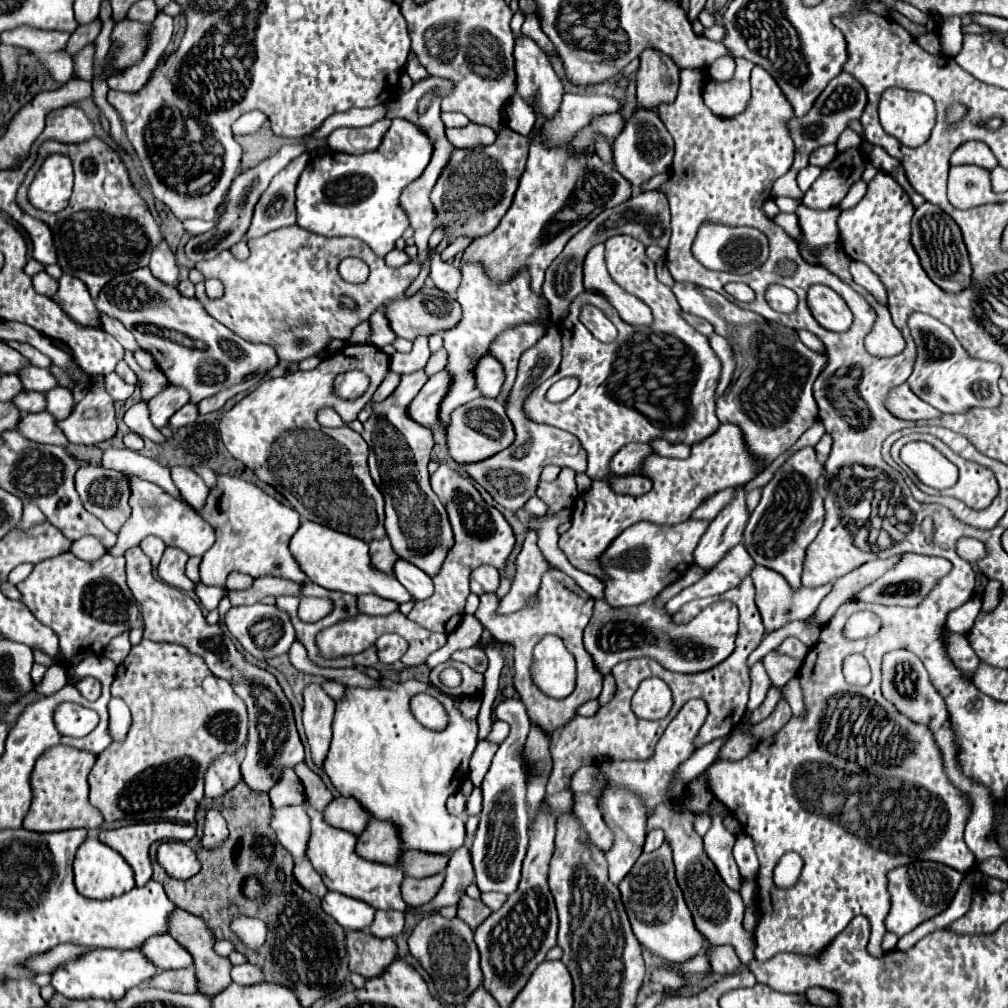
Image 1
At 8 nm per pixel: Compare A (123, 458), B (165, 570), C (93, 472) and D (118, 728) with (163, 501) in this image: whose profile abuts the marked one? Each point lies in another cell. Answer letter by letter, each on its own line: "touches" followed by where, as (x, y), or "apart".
A: touches (157, 486)
B: touches (179, 548)
C: touches (128, 503)
D: apart

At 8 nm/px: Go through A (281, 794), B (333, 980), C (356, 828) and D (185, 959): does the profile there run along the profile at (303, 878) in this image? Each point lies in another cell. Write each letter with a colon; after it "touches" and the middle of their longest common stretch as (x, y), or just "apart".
A: apart
B: touches (301, 885)
C: apart
D: apart

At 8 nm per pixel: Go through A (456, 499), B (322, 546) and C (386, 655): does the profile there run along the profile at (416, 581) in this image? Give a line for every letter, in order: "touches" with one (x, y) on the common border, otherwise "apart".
A: touches (431, 593)
B: touches (403, 585)
C: apart

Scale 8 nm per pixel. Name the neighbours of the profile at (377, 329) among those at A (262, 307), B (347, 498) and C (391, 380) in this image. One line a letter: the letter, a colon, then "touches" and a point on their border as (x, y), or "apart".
A: touches (374, 312)
B: touches (374, 346)
C: apart

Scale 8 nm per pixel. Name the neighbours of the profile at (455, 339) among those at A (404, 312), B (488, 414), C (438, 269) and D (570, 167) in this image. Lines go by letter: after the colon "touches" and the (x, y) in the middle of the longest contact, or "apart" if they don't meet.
A: touches (460, 318)
B: touches (459, 406)
C: touches (459, 281)
D: touches (482, 266)

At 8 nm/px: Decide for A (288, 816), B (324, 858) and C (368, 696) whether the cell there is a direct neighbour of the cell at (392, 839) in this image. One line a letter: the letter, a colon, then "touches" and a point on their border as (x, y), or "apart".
A: apart
B: touches (367, 859)
C: touches (393, 826)

